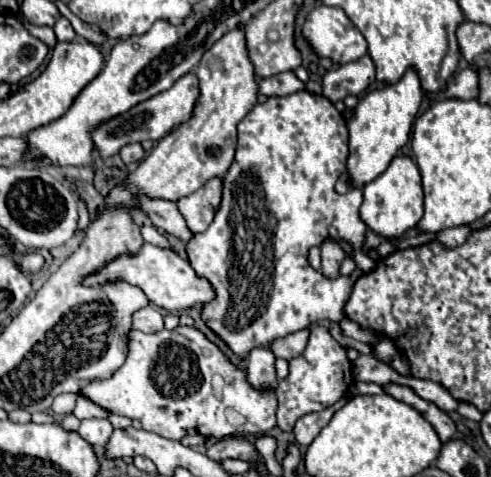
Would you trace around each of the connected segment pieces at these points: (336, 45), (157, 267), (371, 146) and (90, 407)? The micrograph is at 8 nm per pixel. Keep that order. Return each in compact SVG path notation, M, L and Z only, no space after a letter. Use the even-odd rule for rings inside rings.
M317 6L309 12L303 34L321 58L347 64L367 54L367 42L341 8Z
M143 244L139 254L135 254L135 256L115 258L99 274L87 276L85 284L97 286L97 284L103 284L105 280L127 280L129 284L139 286L155 306L165 308L169 312L175 312L175 310L181 312L181 310L187 310L193 306L203 306L203 304L209 304L211 300L215 300L215 290L211 288L209 280L203 280L203 276L199 276L187 260L179 258L171 250L161 250L151 244Z
M407 70L397 84L373 90L359 100L359 104L353 108L353 116L347 122L349 128L347 174L351 176L353 188L363 188L367 182L375 180L397 156L397 152L407 144L421 98L423 98L421 82L413 70Z
M83 394L77 396L77 406L75 406L73 414L75 414L79 420L83 420L83 418L105 418L105 420L107 420L107 418L109 418L109 412L107 412L105 408L101 408L101 406L97 406L95 402L87 400Z

